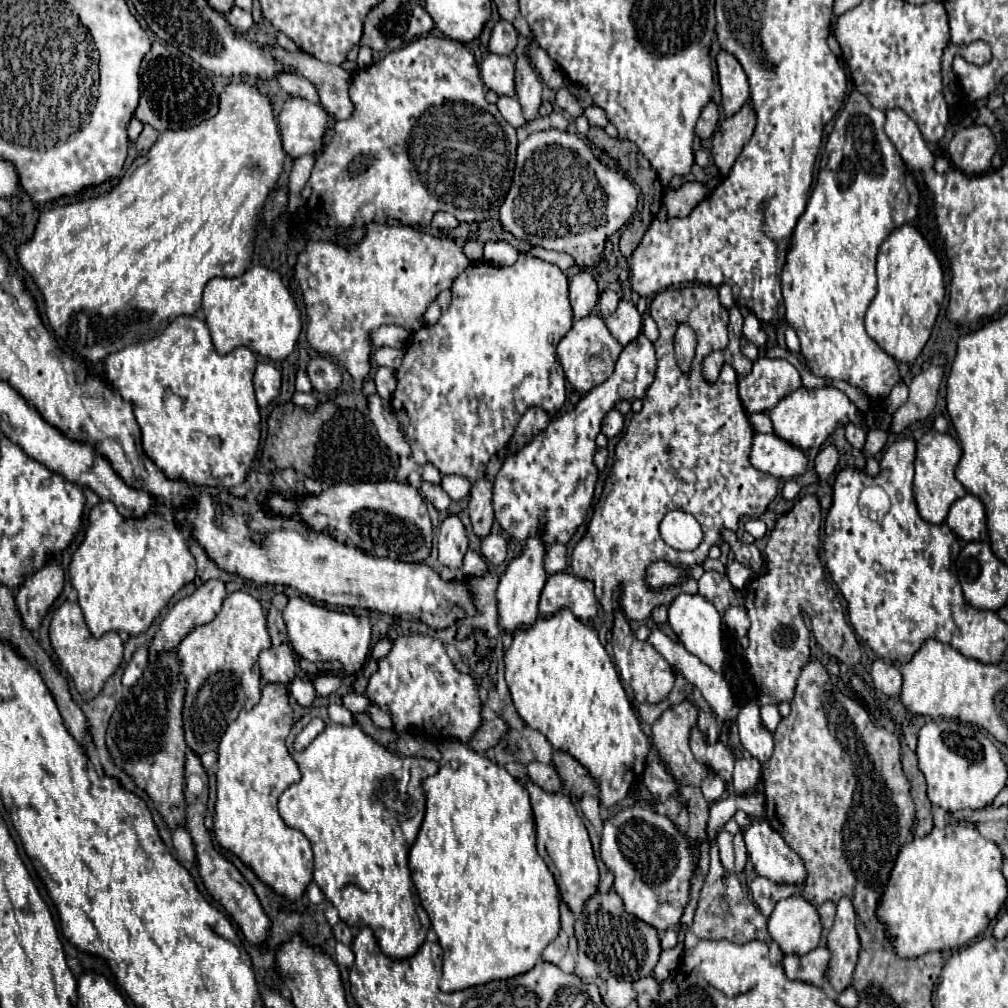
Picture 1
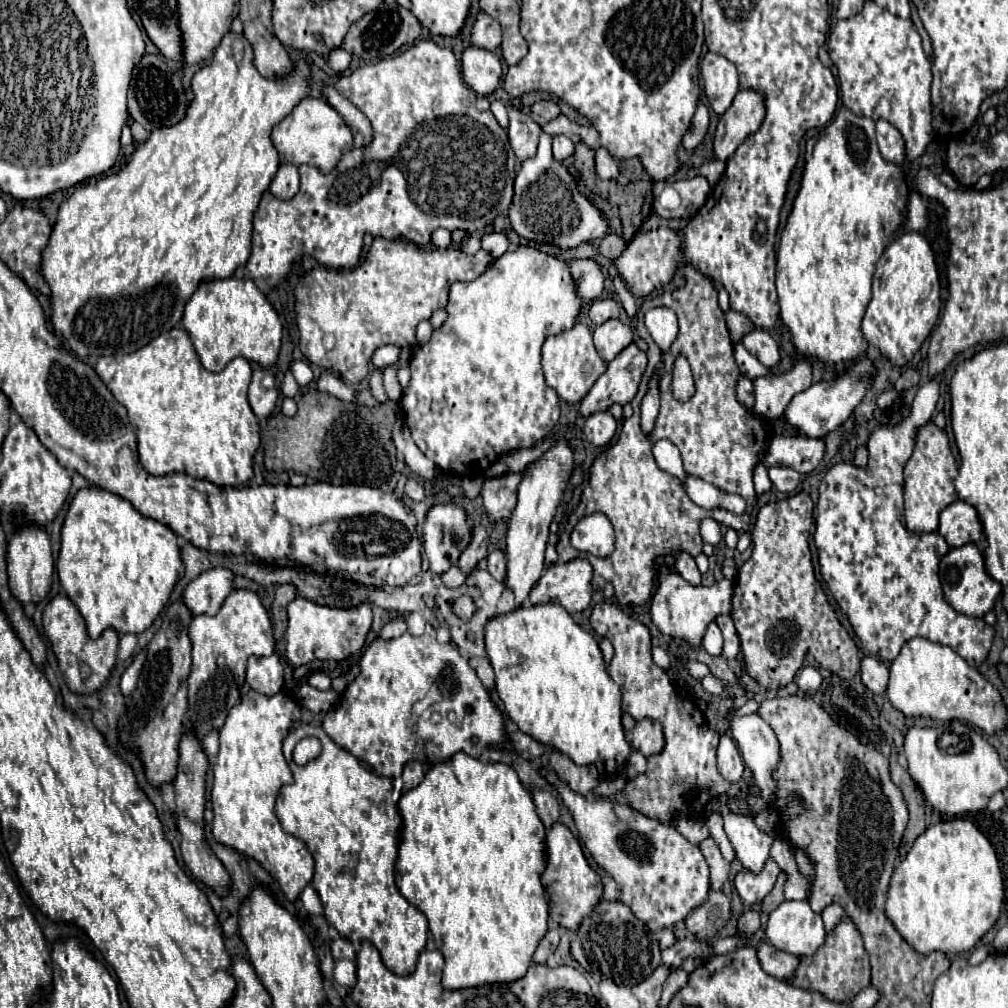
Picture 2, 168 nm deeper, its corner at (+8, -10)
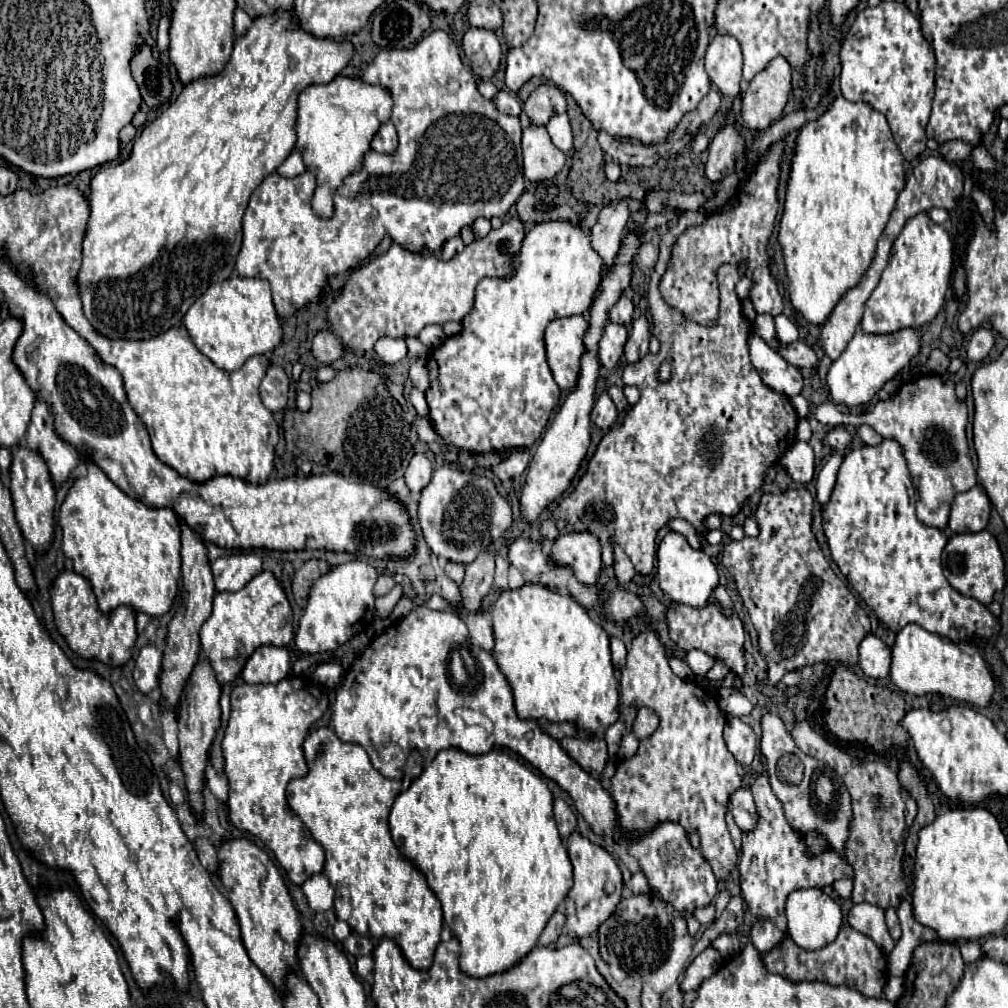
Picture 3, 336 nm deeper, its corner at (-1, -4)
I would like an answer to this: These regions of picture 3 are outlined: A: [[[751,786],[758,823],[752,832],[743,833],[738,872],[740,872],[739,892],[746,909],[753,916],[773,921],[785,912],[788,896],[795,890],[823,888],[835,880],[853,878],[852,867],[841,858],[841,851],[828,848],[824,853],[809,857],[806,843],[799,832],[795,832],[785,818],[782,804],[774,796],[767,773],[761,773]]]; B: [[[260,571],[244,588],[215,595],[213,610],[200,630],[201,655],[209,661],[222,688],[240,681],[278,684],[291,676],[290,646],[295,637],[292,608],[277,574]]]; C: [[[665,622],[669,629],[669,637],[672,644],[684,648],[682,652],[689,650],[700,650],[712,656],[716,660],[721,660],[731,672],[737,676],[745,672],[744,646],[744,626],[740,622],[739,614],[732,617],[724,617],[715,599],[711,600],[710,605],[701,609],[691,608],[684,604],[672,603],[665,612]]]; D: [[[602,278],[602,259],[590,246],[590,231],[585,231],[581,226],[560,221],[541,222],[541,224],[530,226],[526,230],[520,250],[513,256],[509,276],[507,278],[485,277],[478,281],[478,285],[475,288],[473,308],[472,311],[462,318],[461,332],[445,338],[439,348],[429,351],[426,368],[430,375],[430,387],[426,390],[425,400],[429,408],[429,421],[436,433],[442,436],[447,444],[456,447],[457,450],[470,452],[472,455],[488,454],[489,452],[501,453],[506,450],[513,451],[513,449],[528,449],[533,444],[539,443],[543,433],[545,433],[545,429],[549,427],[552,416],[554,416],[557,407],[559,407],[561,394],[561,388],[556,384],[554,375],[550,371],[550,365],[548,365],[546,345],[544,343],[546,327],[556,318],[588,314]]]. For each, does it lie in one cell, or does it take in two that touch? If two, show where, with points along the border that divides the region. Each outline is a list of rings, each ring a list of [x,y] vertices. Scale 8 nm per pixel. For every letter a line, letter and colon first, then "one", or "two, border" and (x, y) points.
A: one
B: two, border (289, 648), (270, 644), (261, 645), (243, 665), (240, 675), (241, 680)
C: one
D: one

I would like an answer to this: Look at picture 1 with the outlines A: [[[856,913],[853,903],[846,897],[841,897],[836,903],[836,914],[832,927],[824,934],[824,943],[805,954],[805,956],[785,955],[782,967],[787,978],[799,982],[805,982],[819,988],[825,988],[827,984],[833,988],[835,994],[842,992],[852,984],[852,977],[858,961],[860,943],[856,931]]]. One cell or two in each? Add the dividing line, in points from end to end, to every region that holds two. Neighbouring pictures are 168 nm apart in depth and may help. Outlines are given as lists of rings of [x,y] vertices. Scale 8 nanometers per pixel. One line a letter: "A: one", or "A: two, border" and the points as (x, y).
A: two, border (824, 942), (825, 947), (831, 954), (829, 965), (826, 969), (828, 983)

